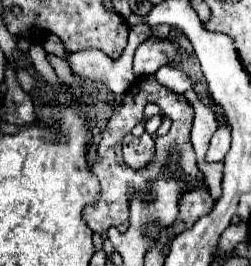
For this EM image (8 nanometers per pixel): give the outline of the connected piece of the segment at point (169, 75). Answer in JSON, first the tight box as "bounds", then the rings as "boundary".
{"bounds":[154,66,192,94],"boundary":[[[162,66],[162,68],[154,74],[154,78],[156,78],[162,86],[166,86],[168,90],[172,90],[172,92],[176,92],[176,94],[184,94],[186,90],[192,88],[192,82],[188,80],[188,76],[186,76],[180,68],[176,68],[176,66]]]}

